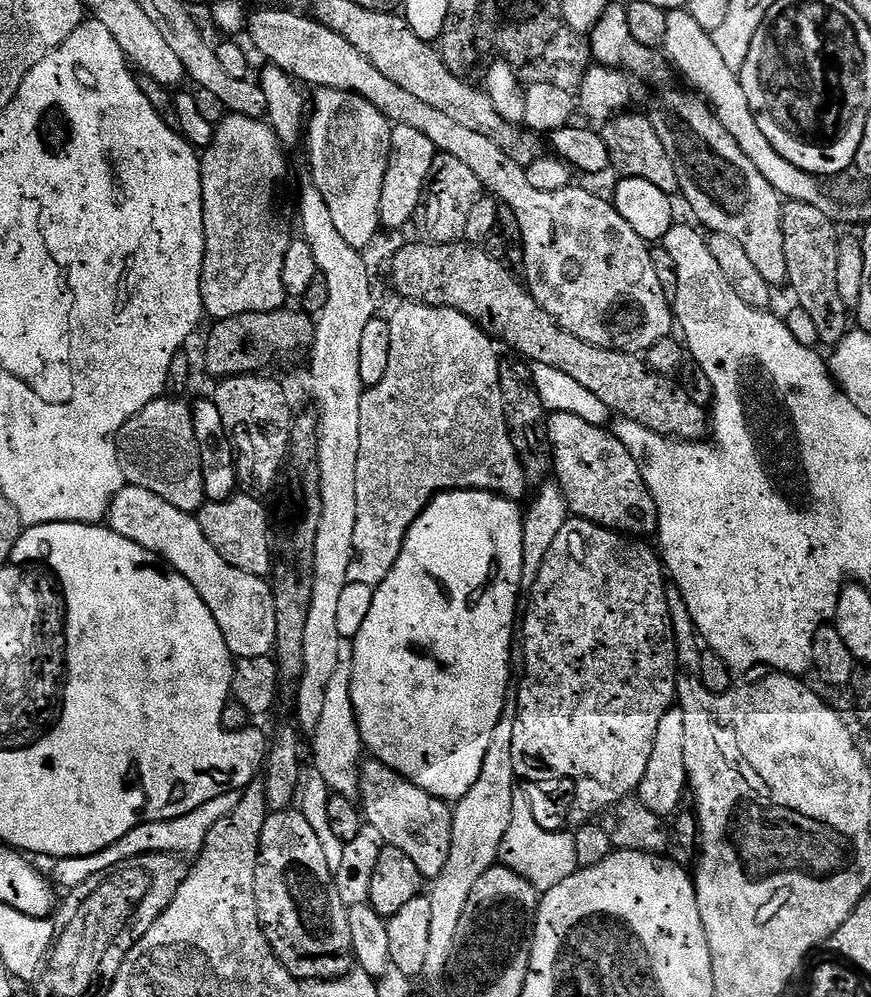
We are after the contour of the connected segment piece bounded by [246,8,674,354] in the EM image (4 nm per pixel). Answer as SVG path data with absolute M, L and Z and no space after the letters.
M264 8L253 16L251 13L246 20L246 36L252 39L253 46L268 59L267 63L271 67L280 68L301 85L312 84L313 89L333 88L366 98L366 102L373 104L393 125L401 124L410 126L412 130L422 130L422 134L434 142L437 153L445 152L458 158L458 162L470 166L470 170L474 170L474 175L478 177L481 189L498 198L499 203L511 206L514 214L518 214L518 226L524 243L523 283L534 302L538 302L538 306L542 306L542 310L546 310L546 314L556 320L557 326L574 334L574 338L582 338L582 342L590 342L596 348L613 348L633 354L644 354L660 339L673 335L674 308L670 297L662 290L662 282L658 282L658 270L654 270L649 241L634 234L630 222L618 214L615 203L608 201L607 204L602 197L595 196L584 188L576 188L577 186L553 192L534 190L534 186L526 182L525 165L514 162L514 158L505 154L495 142L490 142L490 138L441 114L435 106L414 98L414 94L409 94L402 90L402 86L390 82L390 78L379 72L378 66L374 66L370 58L358 54L358 50L354 50L354 46L350 46L342 34L334 34L334 30L322 26L322 22L300 12Z

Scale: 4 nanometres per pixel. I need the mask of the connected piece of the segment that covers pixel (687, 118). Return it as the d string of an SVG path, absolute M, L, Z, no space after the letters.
M664 92L656 100L656 109L650 112L654 130L658 130L658 138L662 146L666 146L674 170L678 170L679 195L684 196L693 214L701 220L699 223L709 233L726 234L726 238L742 242L742 250L746 250L750 262L754 262L758 274L762 274L768 284L787 285L782 197L746 158L711 107L699 95L691 95Z

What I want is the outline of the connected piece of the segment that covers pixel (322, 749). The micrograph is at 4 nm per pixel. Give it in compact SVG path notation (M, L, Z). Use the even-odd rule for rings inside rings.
M341 638L338 642L338 667L326 686L326 703L322 709L322 718L318 726L310 733L312 740L311 763L332 794L359 797L360 765L362 763L362 741L360 727L356 721L356 711L352 701L352 641Z

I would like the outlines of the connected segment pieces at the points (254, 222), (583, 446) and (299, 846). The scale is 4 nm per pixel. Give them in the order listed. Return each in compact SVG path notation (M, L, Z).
M237 112L225 115L215 125L212 140L200 156L202 202L204 203L204 233L206 250L202 266L202 302L204 311L213 321L234 318L251 312L278 312L285 307L282 286L282 262L290 233L276 217L276 187L288 176L286 149L276 137L271 124Z
M553 412L547 417L547 437L552 451L555 483L564 491L573 517L589 520L612 532L633 538L648 538L657 531L654 498L640 473L638 462L614 438L611 431L582 422L574 414Z
M295 807L284 812L269 811L266 826L262 826L256 905L273 954L294 979L337 980L354 968L349 907L338 896L336 877L326 864L318 836Z

